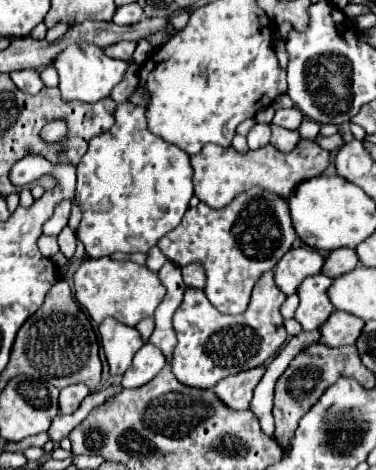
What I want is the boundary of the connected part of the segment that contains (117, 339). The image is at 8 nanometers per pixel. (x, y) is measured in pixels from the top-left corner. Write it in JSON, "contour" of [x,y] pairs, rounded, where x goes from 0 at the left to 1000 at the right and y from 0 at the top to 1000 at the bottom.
{"contour":[[[285,674],[263,691],[269,709],[269,734],[274,751],[290,772],[295,798],[327,798],[338,781],[348,777],[354,755],[375,743],[380,726],[359,696],[332,696],[327,687],[306,683],[301,674]]]}

